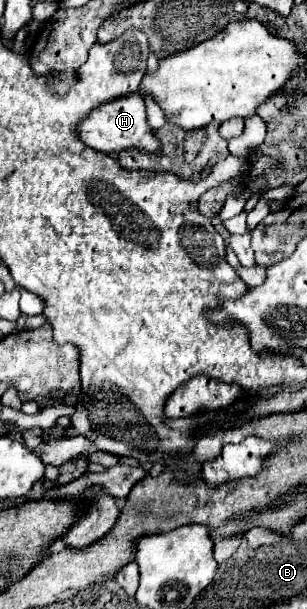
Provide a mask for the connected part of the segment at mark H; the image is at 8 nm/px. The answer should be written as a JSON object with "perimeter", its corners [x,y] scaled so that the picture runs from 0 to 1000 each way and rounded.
{"perimeter":[[[430,153],[417,159],[391,159],[326,179],[306,179],[254,209],[261,228],[332,251],[371,255],[410,245],[463,245],[508,251],[521,248],[521,228],[502,222],[495,209],[482,205],[482,189],[476,189],[476,169],[450,153]]]}

